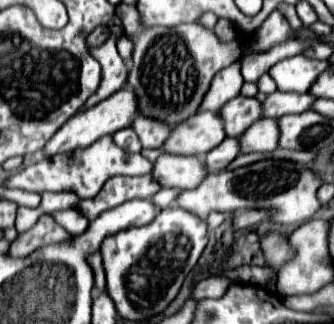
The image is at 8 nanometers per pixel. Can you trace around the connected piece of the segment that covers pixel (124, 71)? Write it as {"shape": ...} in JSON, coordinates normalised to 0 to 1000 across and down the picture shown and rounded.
{"shape":[[[326,105],[320,123],[296,145],[266,145],[266,164],[296,188],[302,201],[302,250],[296,275],[254,312],[254,324],[237,336],[254,343],[290,318],[320,306],[374,262],[386,213],[377,207],[347,145],[347,111]]]}

